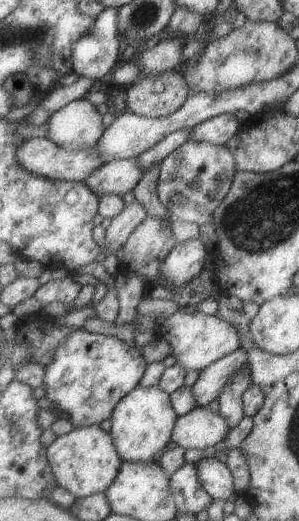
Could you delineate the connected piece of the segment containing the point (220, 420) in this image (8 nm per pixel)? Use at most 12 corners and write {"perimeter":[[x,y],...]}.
{"perimeter":[[207,406],[177,416],[172,440],[207,449],[230,429]]}

